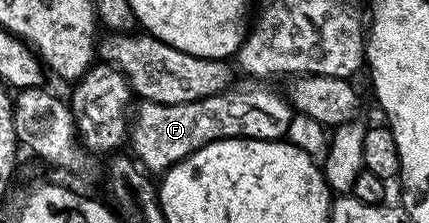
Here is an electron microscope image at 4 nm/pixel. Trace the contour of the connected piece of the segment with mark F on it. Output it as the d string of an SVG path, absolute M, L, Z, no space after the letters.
M242 89L239 93L232 92L220 92L199 101L179 105L161 105L139 100L130 123L129 152L143 170L161 175L177 161L191 157L200 147L213 141L223 141L229 137L276 141L287 136L288 102L281 92L273 93L270 89Z

